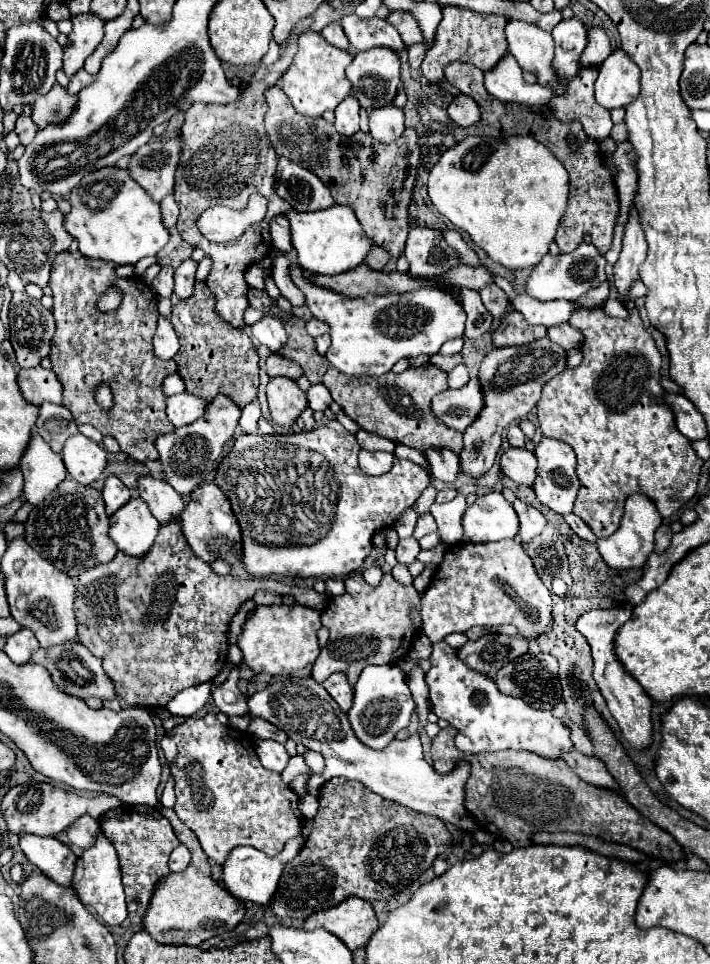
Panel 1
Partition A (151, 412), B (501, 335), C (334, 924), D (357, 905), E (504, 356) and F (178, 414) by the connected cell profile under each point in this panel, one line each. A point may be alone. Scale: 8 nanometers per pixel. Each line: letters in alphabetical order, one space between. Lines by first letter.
A
B
C D
E
F

